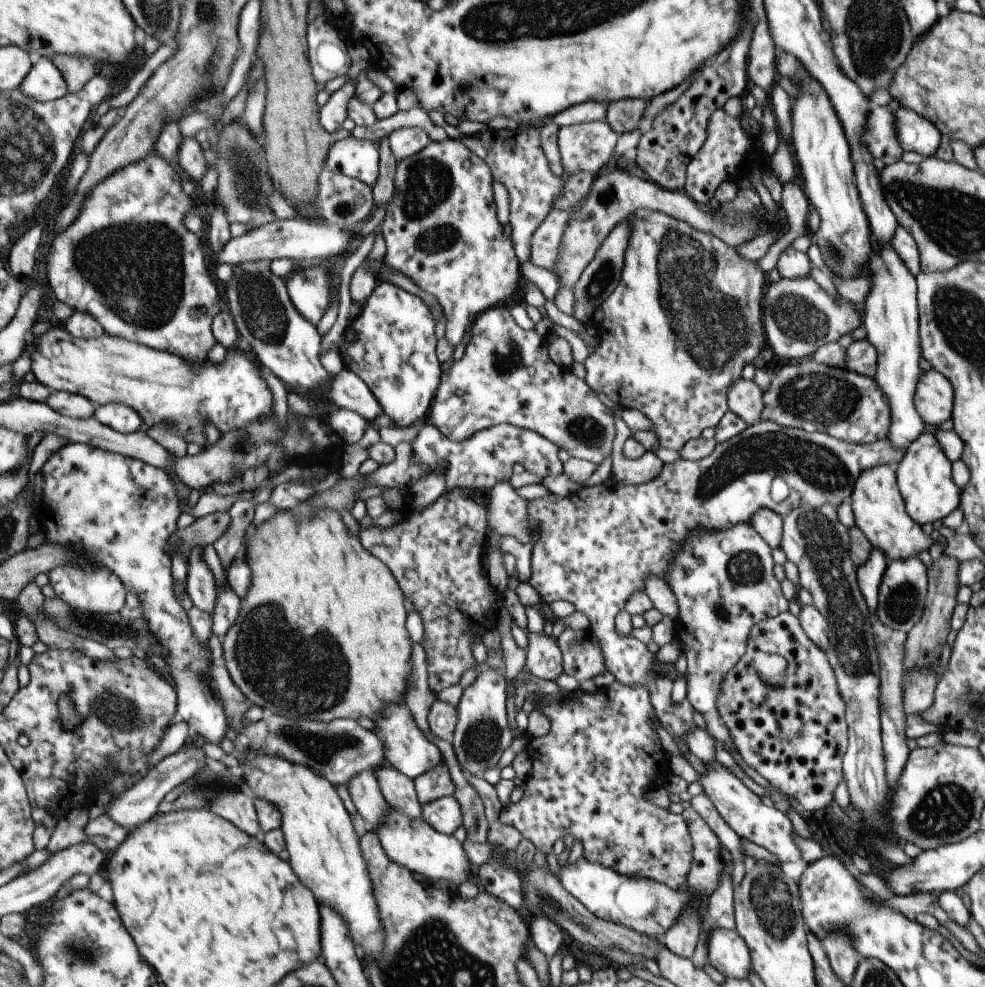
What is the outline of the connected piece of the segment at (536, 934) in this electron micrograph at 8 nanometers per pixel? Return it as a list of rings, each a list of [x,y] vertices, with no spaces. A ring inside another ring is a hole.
[[[545,915],[529,916],[528,927],[533,941],[533,946],[548,959],[557,952],[557,948],[561,946],[563,940],[562,930],[553,924],[552,920]]]

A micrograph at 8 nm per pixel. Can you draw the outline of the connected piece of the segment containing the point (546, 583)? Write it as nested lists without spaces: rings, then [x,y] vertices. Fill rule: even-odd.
[[[758,421],[755,425],[746,426],[739,434],[736,434],[733,438],[726,440],[722,443],[716,443],[713,450],[709,453],[709,456],[696,461],[686,461],[681,458],[671,463],[663,463],[660,468],[660,472],[657,476],[650,478],[647,482],[634,484],[634,485],[615,485],[613,482],[603,482],[597,484],[597,486],[586,486],[573,494],[558,497],[551,494],[547,498],[534,499],[529,501],[529,524],[530,534],[534,535],[538,533],[537,540],[535,540],[533,549],[530,553],[530,577],[528,583],[539,593],[540,598],[545,603],[565,599],[575,607],[575,611],[581,612],[588,619],[588,628],[596,636],[599,643],[603,658],[604,668],[614,676],[614,680],[619,684],[625,686],[641,685],[647,689],[649,695],[649,702],[651,703],[654,715],[657,718],[660,725],[670,734],[680,738],[691,728],[701,725],[696,723],[692,718],[693,708],[691,706],[683,705],[681,708],[671,707],[670,692],[672,691],[672,678],[663,671],[658,672],[658,668],[654,665],[654,655],[649,653],[645,644],[638,639],[632,637],[621,637],[614,629],[614,618],[616,612],[619,612],[624,608],[625,601],[632,592],[642,590],[644,586],[645,575],[655,575],[664,580],[664,574],[668,571],[668,564],[671,562],[671,555],[675,549],[680,547],[681,543],[684,543],[686,536],[693,530],[705,530],[716,531],[719,529],[726,529],[732,527],[737,523],[749,522],[750,518],[756,514],[757,511],[763,507],[776,512],[781,518],[783,518],[792,508],[809,506],[812,509],[819,508],[821,505],[830,504],[832,507],[838,507],[843,502],[848,502],[848,496],[851,494],[853,483],[861,471],[867,470],[872,466],[878,464],[888,464],[892,467],[903,458],[905,449],[896,449],[888,440],[877,439],[872,443],[851,443],[843,439],[835,438],[829,434],[822,432],[807,432],[803,429],[795,427],[782,427],[773,421]]]

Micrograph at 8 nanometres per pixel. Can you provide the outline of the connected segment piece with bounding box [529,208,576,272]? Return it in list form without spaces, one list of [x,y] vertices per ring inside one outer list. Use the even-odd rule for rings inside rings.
[[[555,209],[550,210],[547,218],[541,221],[530,238],[529,260],[538,267],[549,272],[555,264],[558,244],[561,233],[567,224],[569,215],[575,210]]]

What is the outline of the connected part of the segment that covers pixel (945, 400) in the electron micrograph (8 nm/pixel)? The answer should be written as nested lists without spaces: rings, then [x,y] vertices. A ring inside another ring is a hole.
[[[936,370],[920,372],[912,398],[915,410],[928,429],[937,428],[950,418],[952,386]]]

